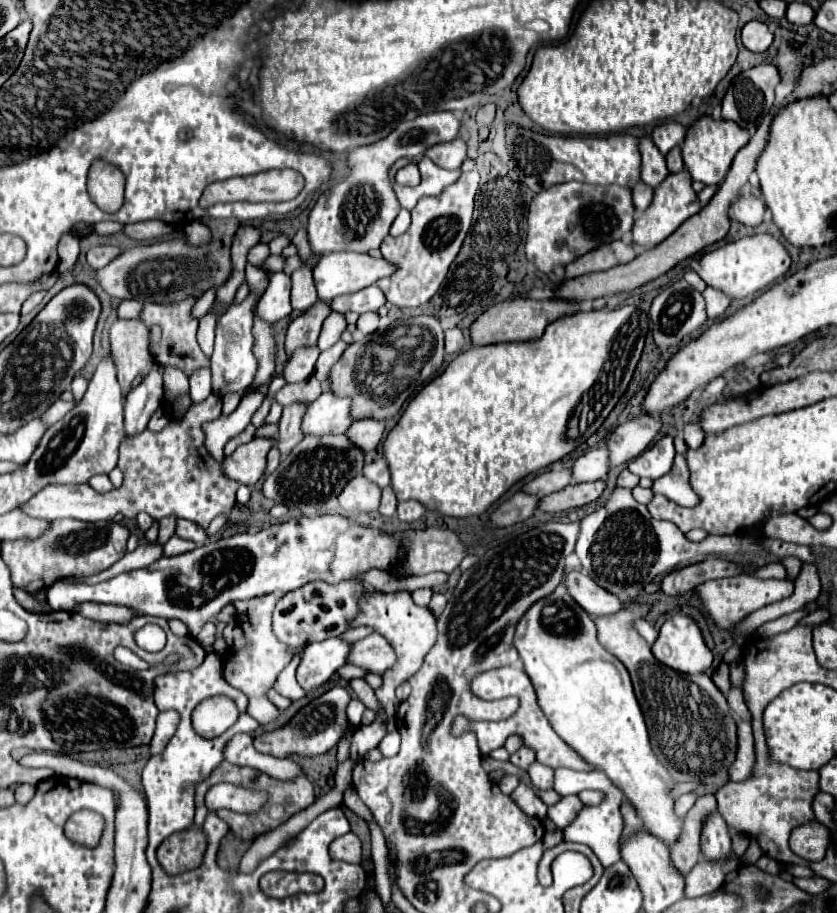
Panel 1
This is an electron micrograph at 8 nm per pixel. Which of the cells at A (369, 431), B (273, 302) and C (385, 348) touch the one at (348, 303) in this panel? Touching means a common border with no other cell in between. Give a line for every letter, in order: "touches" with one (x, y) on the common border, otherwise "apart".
A: apart
B: apart
C: apart

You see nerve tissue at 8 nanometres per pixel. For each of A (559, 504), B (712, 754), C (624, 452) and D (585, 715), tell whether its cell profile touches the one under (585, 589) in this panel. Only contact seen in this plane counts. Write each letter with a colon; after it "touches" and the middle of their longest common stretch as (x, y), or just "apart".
A: apart
B: touches (612, 615)
C: apart
D: touches (577, 602)

